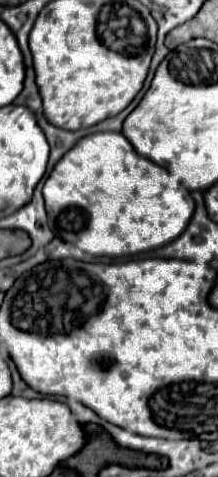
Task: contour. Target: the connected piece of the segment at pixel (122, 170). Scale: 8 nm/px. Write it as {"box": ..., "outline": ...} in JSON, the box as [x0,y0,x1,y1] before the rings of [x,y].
{"box":[44,133,194,257],"outline":[[[122,133],[82,137],[44,183],[52,231],[94,257],[128,257],[158,249],[182,233],[194,213],[194,199],[176,175],[136,153]]]}

